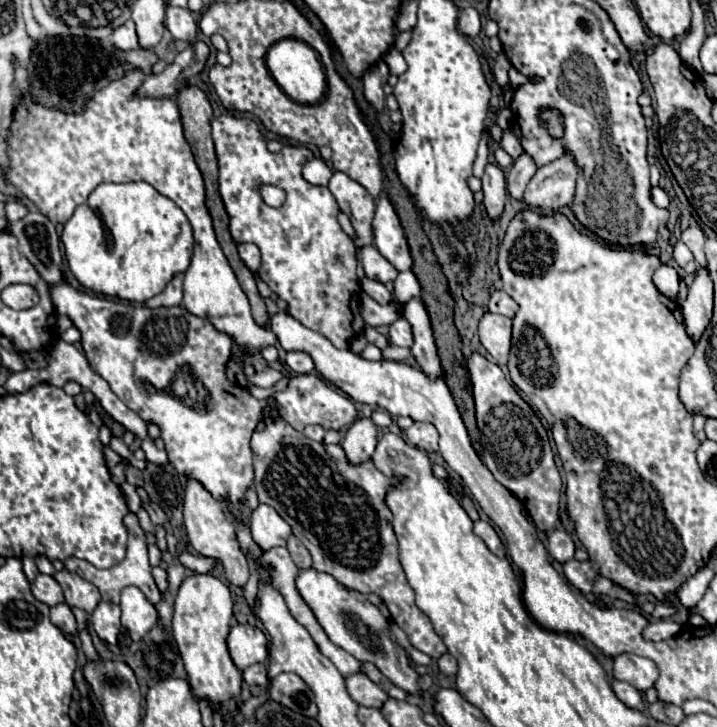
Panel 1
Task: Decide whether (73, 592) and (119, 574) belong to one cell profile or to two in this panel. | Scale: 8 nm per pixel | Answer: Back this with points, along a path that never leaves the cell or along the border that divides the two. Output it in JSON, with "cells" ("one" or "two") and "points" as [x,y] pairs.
{"cells":"two","points":[[65,568],[68,571],[77,573],[82,579],[86,579],[93,586],[96,586],[97,590],[101,593],[101,600]]}

